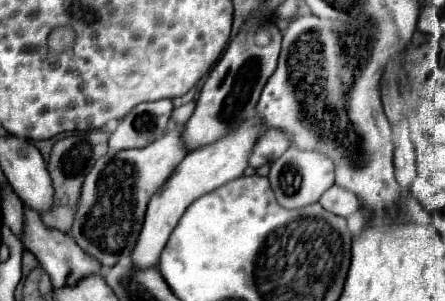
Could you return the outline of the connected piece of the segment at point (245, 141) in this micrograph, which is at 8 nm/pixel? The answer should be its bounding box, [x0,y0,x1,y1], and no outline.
[131,118,263,270]

